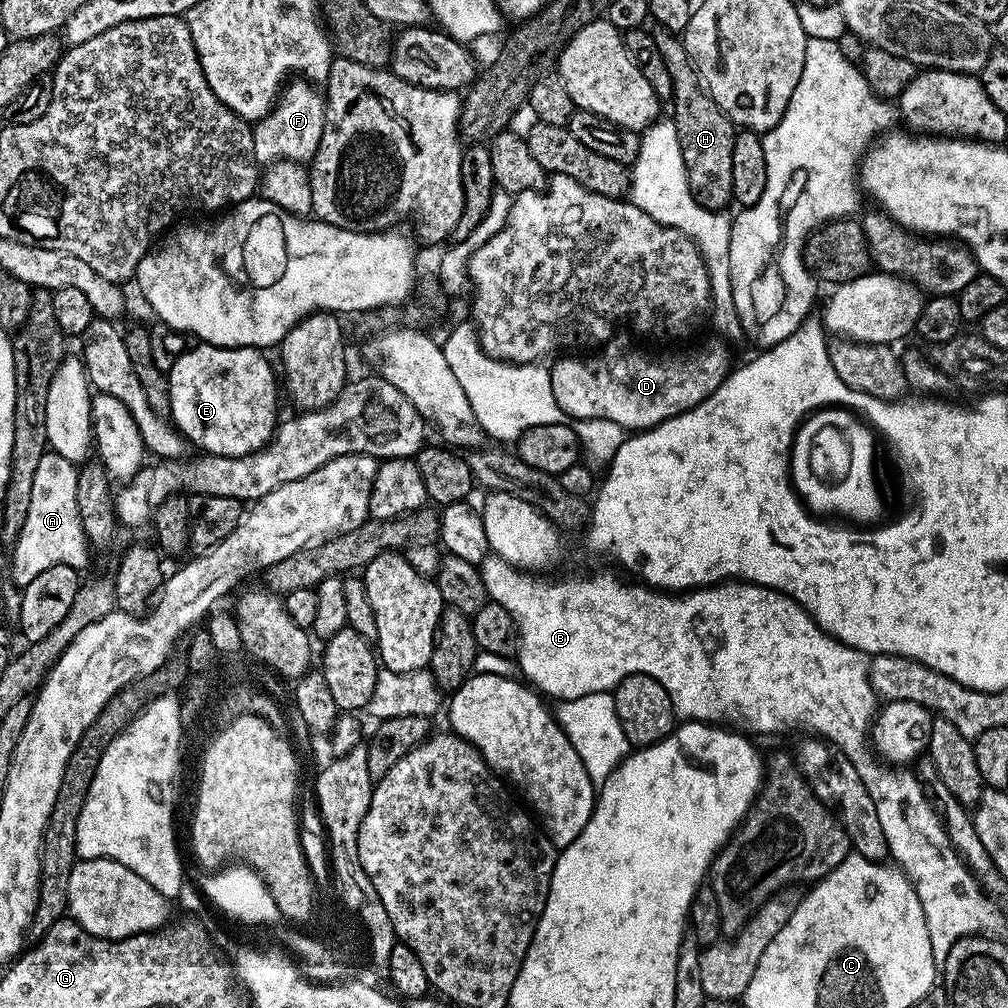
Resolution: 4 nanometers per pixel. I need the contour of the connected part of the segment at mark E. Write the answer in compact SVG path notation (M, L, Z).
M200 342L182 353L174 363L173 368L166 373L168 389L170 390L170 406L172 407L171 419L191 443L193 440L200 447L199 451L201 453L210 456L245 456L251 452L257 452L272 439L272 434L278 427L278 419L276 420L276 380L278 384L278 376L277 373L276 376L272 373L272 364L264 356L267 355L259 348L219 348L213 344Z

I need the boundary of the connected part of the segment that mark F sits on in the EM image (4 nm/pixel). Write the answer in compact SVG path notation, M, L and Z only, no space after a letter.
M303 78L285 83L276 103L272 106L272 111L255 121L252 141L257 165L311 161L324 133L325 101L321 93L319 96L312 88L315 87Z

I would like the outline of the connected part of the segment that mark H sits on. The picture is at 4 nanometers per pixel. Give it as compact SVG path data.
M661 27L652 32L652 37L658 46L658 54L662 54L662 62L666 62L666 70L670 70L670 119L676 124L689 188L701 206L715 210L727 209L727 204L733 203L734 142L737 125L716 105L714 98L710 98L707 88L700 80L698 70L692 65L683 39L677 33Z

